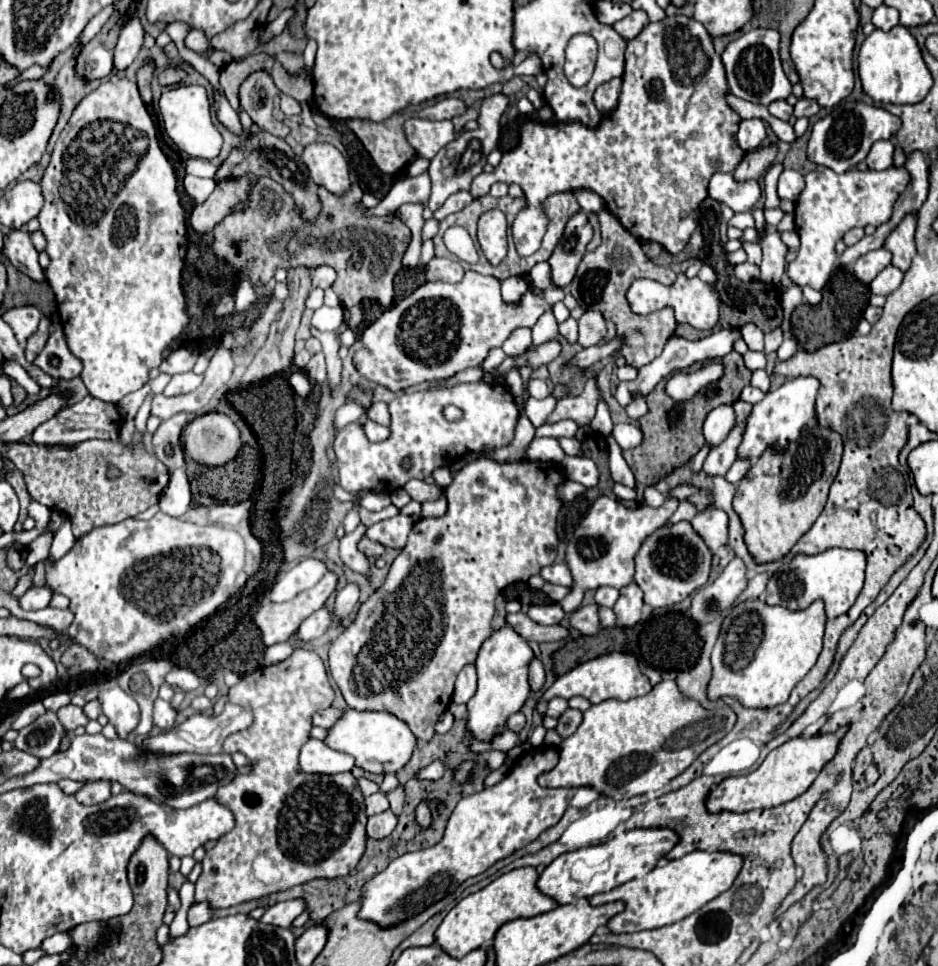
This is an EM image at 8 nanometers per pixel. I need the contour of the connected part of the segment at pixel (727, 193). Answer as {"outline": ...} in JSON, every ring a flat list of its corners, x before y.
{"outline":[[714,174,710,178,708,184,708,196,720,204,728,204,732,210,752,210,756,206,756,202,760,200,760,186,756,180,748,180,748,182,736,182,732,178,732,174]]}

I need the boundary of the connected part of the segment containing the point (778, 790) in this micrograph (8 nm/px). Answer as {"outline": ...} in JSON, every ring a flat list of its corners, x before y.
{"outline":[[846,726,834,734,812,736,812,738,792,738,786,744,772,750,766,760,748,776,728,776,724,778,710,794,706,796,706,810,710,814,728,810,728,812,748,812,754,808,772,808,784,802,790,802,804,794,820,770,830,762,838,750,840,738,846,734]]}

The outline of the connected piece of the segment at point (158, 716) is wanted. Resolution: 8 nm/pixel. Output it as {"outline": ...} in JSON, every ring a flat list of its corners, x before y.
{"outline":[[164,700,154,702,154,720,158,726,166,726,166,724,174,722,174,716,176,716,176,712,172,710,172,706,168,702,164,702]]}

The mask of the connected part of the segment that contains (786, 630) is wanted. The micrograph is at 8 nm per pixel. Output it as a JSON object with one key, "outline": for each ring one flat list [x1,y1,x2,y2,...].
{"outline":[[762,598,740,602,724,618,722,632,712,650,712,678,708,698,736,698,744,708,774,708,784,704,792,688,810,672,822,650,824,602,816,600,806,610,792,612,768,606]]}

